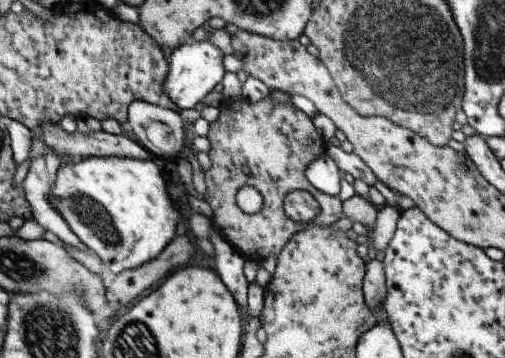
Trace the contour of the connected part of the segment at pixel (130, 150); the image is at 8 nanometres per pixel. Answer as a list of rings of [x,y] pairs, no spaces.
[[[59,122],[57,124],[43,124],[39,128],[43,134],[43,142],[55,150],[55,154],[71,154],[75,158],[129,158],[129,160],[141,160],[151,162],[155,154],[145,150],[141,144],[129,140],[127,136],[113,136],[107,132],[95,132],[95,134],[67,134]]]

